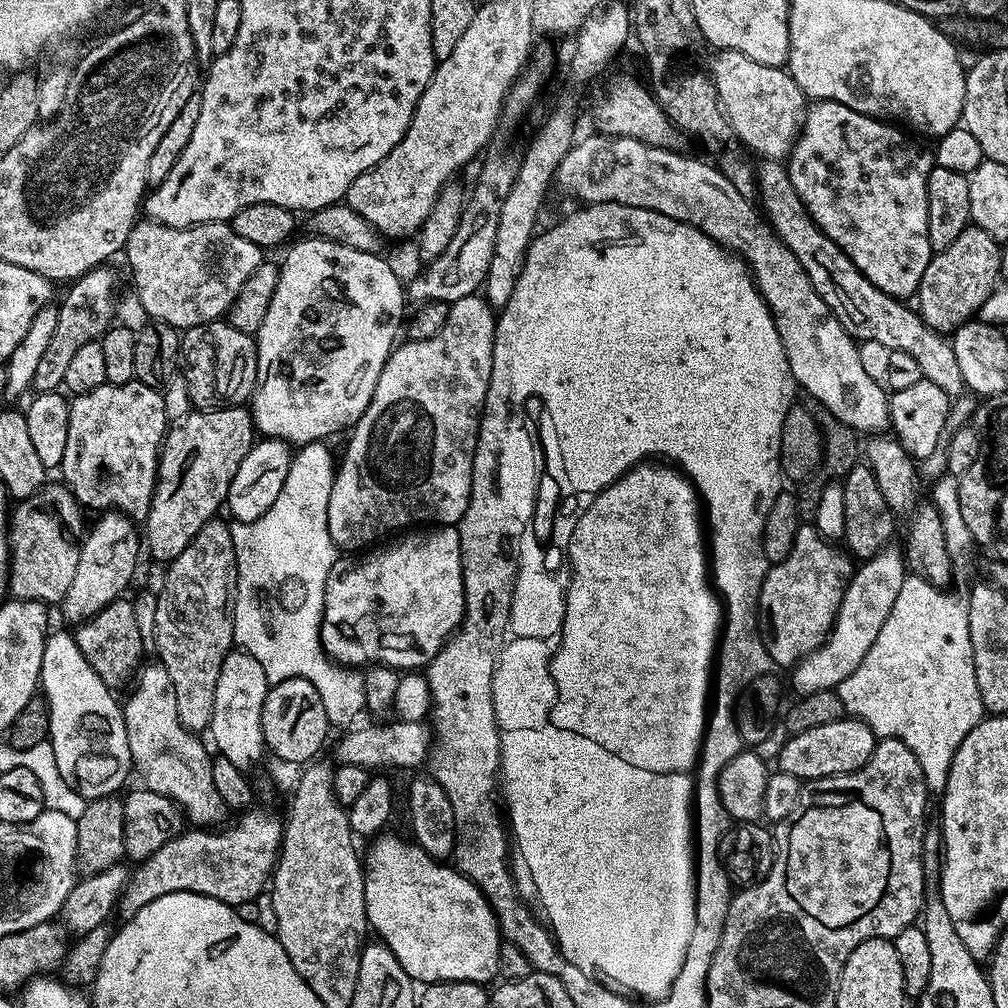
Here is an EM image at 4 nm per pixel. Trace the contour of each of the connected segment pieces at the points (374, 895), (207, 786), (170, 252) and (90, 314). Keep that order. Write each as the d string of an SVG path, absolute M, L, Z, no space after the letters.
M380 834L371 841L368 856L363 857L364 897L369 929L377 932L379 943L386 945L402 962L402 970L410 974L414 982L427 986L442 980L465 980L487 985L497 979L498 950L502 943L496 912L486 898L455 867L426 854L414 842L400 836Z
M159 662L146 664L135 673L136 685L128 701L125 699L122 704L126 742L130 746L135 775L140 775L139 783L143 787L174 801L181 813L196 823L193 825L223 825L229 819L230 810L226 802L222 802L218 790L214 790L214 778L210 778L210 752L204 749L201 737L184 728L179 721L174 685L163 665Z
M138 222L128 235L126 256L140 260L138 297L146 316L177 330L219 321L242 290L242 282L262 263L262 249L234 234L228 222L190 228Z
M112 266L91 268L84 276L71 281L67 285L68 293L64 301L58 304L58 327L54 329L54 338L50 338L50 346L46 346L46 354L42 354L42 362L38 362L38 370L34 373L31 386L33 393L55 392L66 378L66 366L70 366L70 358L78 354L81 346L99 341L114 320L114 297L112 287L116 284L116 272Z

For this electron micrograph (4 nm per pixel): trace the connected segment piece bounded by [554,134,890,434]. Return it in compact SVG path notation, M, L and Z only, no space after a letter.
M591 134L585 140L577 139L565 154L555 170L554 184L568 196L580 200L581 205L621 204L634 206L642 210L654 210L658 214L666 214L666 218L674 218L683 224L694 226L729 252L735 252L752 273L752 281L760 296L768 304L770 314L774 318L774 326L778 330L778 338L782 338L782 350L786 350L786 362L790 362L790 374L794 374L797 385L809 393L811 399L822 402L834 418L846 422L857 433L883 433L889 427L888 401L889 393L881 381L870 378L862 370L857 341L838 322L838 318L826 306L826 302L814 290L810 278L806 278L806 270L790 254L790 250L776 237L776 232L767 219L758 211L751 200L742 198L730 181L720 173L715 163L695 160L692 156L683 156L680 150L659 148L638 142L629 136L606 136Z

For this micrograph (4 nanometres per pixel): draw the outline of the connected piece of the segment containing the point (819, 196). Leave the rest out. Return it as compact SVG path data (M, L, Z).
M817 100L807 105L803 121L796 141L792 143L792 149L786 157L786 167L790 182L794 182L794 190L798 190L798 198L806 206L806 210L812 216L812 220L826 233L836 245L844 249L844 253L858 266L860 273L870 281L878 290L882 290L888 296L897 298L915 297L917 295L922 274L926 274L926 266L930 266L933 258L933 250L928 237L928 199L926 198L926 182L930 178L930 170L934 166L934 156L931 151L923 152L912 140L907 140L902 133L891 123L875 116L867 116L858 110L850 110L850 106L842 106L833 100Z

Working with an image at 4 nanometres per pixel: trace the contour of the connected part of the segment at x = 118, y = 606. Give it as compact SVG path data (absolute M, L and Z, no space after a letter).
M119 598L107 604L94 617L81 623L75 629L74 635L83 657L108 688L113 690L119 689L118 686L133 677L141 663L142 652L146 648L146 641L138 629L133 603L130 600L126 601L126 598Z

